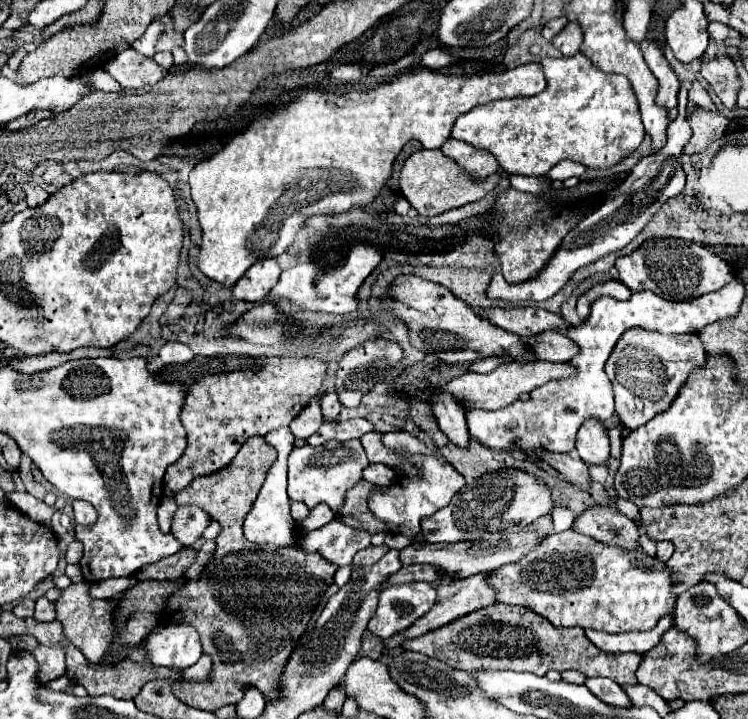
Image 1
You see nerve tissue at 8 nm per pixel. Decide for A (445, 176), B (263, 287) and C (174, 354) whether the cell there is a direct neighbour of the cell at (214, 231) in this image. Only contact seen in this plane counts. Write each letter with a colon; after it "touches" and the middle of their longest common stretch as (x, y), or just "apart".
A: touches (432, 148)
B: touches (251, 265)
C: apart

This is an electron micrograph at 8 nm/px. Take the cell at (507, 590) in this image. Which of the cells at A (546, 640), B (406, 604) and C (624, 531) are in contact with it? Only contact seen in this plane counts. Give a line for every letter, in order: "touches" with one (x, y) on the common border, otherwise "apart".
A: touches (540, 615)
B: apart
C: touches (603, 542)

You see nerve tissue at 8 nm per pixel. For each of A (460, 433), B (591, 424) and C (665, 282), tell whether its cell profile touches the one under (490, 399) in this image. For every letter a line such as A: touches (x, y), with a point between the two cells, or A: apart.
A: touches (453, 396)
B: apart
C: apart

